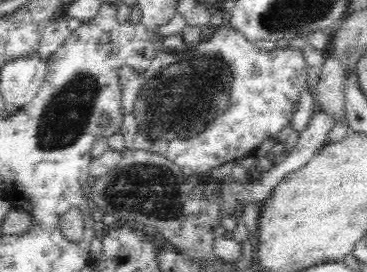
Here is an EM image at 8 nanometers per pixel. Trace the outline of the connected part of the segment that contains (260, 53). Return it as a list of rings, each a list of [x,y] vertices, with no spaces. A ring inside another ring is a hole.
[[[227,24],[214,28],[213,32],[214,34],[209,40],[201,42],[196,48],[189,50],[189,57],[185,61],[179,59],[175,65],[173,65],[173,61],[167,63],[167,51],[160,49],[151,65],[143,71],[136,72],[128,65],[123,65],[119,69],[119,84],[121,84],[122,97],[122,124],[119,132],[123,134],[127,150],[145,150],[152,154],[166,157],[169,161],[175,163],[177,167],[180,167],[183,174],[201,175],[202,173],[210,172],[211,169],[215,169],[220,165],[241,159],[241,157],[254,156],[255,149],[263,143],[263,139],[273,140],[286,125],[290,124],[292,115],[296,111],[299,93],[306,83],[307,66],[305,57],[303,57],[303,51],[288,45],[277,45],[272,51],[259,50],[257,46],[247,41],[243,35]]]

